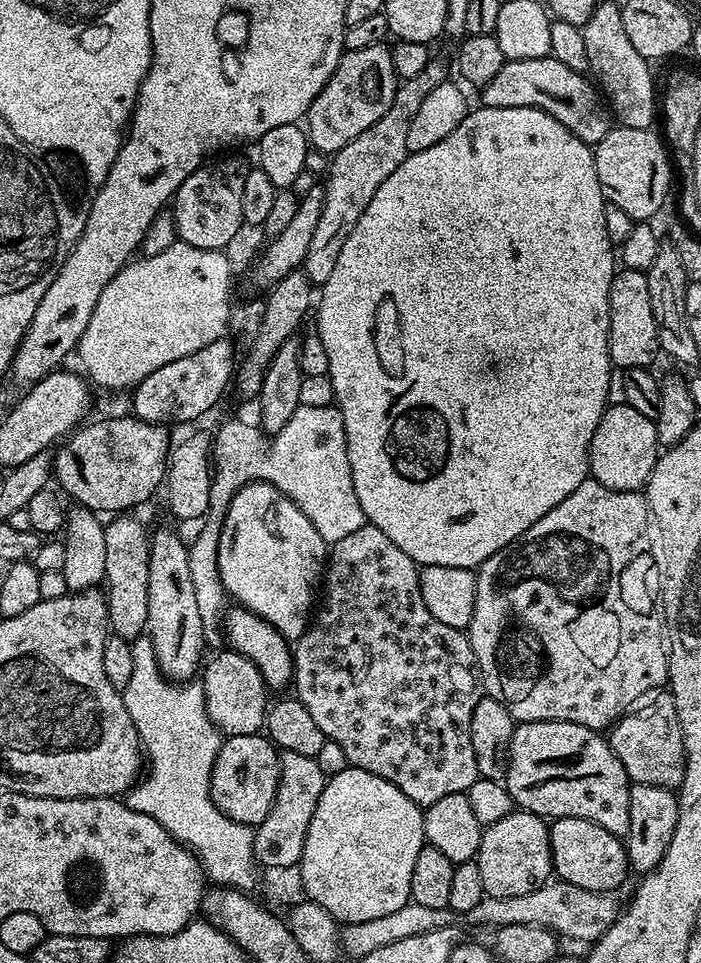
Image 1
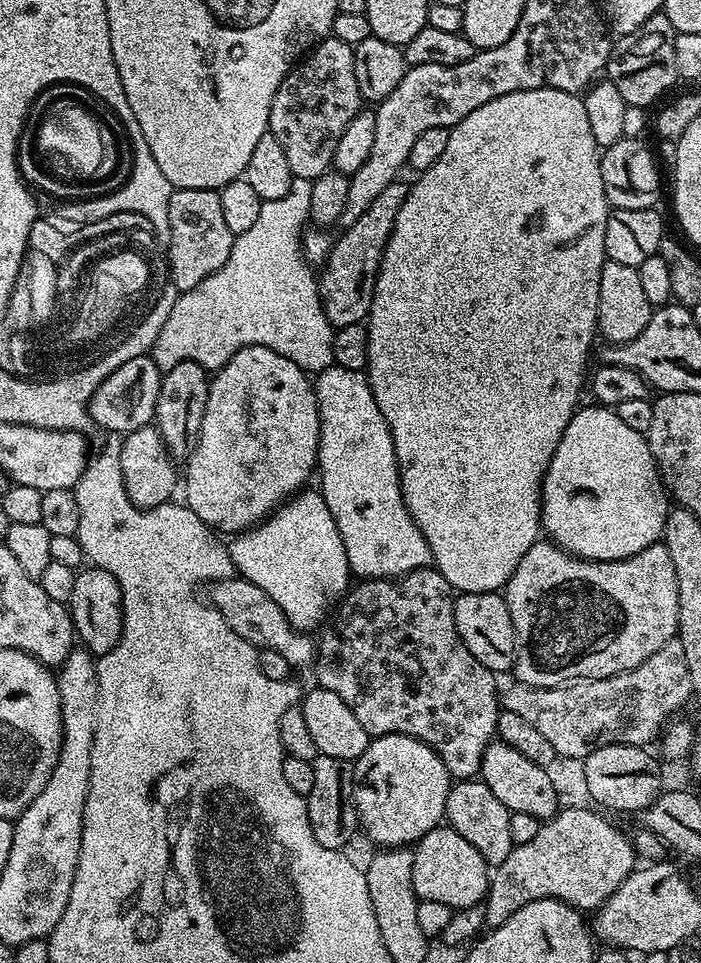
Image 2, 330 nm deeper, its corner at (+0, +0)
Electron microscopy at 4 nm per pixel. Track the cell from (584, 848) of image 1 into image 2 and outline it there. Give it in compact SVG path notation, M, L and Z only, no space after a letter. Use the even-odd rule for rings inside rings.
M496 738L486 746L486 754L482 754L478 776L486 786L490 786L490 790L498 797L498 802L502 802L502 806L506 806L509 812L534 814L534 818L543 822L556 815L562 804L550 773L548 768L530 762L530 758L518 754L514 746L506 746Z

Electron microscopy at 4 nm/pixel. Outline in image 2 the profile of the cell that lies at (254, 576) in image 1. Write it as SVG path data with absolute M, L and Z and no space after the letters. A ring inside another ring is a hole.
M308 491L297 492L255 528L239 533L233 539L236 541L228 544L228 553L232 556L233 569L245 580L265 590L278 603L291 625L300 631L312 632L328 614L331 615L347 593L351 572L346 562L345 547L342 546L342 534L338 534L338 522L334 522L330 506L326 506L320 491Z

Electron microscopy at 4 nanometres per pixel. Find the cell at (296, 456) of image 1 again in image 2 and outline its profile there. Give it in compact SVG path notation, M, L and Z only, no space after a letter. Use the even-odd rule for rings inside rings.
M333 363L331 368L318 373L314 387L320 411L320 441L316 459L318 480L320 476L318 491L324 495L326 506L330 506L334 522L338 522L338 534L342 534L342 546L345 547L351 575L365 580L390 580L429 567L432 564L430 546L406 510L394 454L394 438L390 438L386 418L382 418L382 410L378 410L378 402L374 402L367 375Z

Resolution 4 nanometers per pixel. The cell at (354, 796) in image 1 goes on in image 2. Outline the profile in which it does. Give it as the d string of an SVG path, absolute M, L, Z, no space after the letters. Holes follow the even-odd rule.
M392 733L369 739L366 750L354 761L354 802L359 827L376 846L412 846L427 832L441 827L446 798L454 783L442 758L430 745L406 733Z

